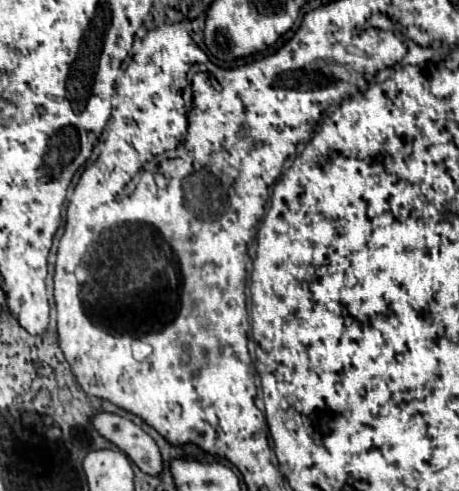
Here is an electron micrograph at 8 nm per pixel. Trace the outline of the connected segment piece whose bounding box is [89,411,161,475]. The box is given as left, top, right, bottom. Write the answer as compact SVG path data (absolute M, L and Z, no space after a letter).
M93 413L89 415L89 423L113 445L117 445L135 465L149 475L157 475L161 471L161 453L155 441L137 427L131 419L115 415L115 413Z

